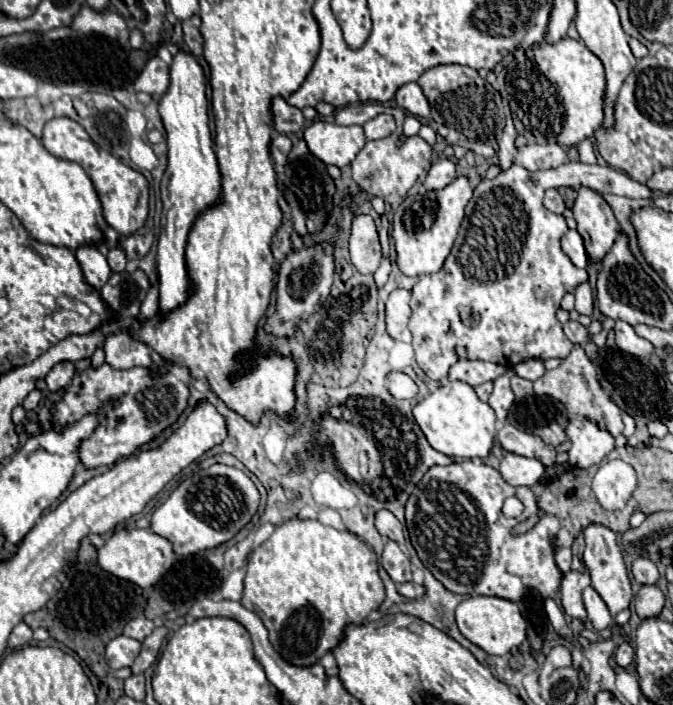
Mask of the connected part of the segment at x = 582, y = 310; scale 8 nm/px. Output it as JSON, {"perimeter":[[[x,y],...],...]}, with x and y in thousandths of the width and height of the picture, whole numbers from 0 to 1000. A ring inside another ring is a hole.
{"perimeter":[[[865,403],[859,406],[856,411],[856,443],[859,445],[871,445],[871,448],[880,448],[880,440],[883,440],[883,420],[880,420],[880,411],[874,403]]]}

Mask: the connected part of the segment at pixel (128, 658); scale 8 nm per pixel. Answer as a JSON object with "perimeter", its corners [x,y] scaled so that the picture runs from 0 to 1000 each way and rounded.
{"perimeter":[[[172,902],[160,916],[158,916],[158,939],[163,948],[178,950],[184,945],[196,945],[199,933],[208,928],[211,913],[199,905],[190,902]]]}

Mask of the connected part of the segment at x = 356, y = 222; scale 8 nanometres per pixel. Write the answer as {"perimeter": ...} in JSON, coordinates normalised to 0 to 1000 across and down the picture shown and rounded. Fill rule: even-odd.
{"perimeter":[[[532,304],[523,309],[520,326],[520,369],[538,389],[559,386],[568,369],[568,349],[553,306]]]}

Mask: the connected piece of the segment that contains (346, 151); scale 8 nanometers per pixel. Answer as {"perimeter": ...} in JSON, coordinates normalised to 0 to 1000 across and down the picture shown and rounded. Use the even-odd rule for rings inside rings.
{"perimeter":[[[478,170],[464,173],[452,184],[452,199],[470,224],[502,238],[517,235],[544,204],[538,179],[502,179]]]}

